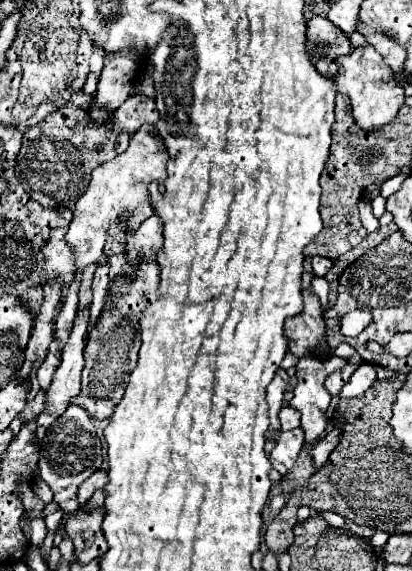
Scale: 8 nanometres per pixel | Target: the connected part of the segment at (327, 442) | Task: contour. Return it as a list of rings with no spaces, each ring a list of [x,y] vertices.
[[[335,420],[333,430],[327,432],[327,436],[325,436],[323,440],[319,440],[319,442],[311,448],[311,458],[313,458],[313,466],[315,466],[315,470],[319,470],[319,468],[327,462],[329,454],[335,450],[337,444],[339,444],[339,422]]]

